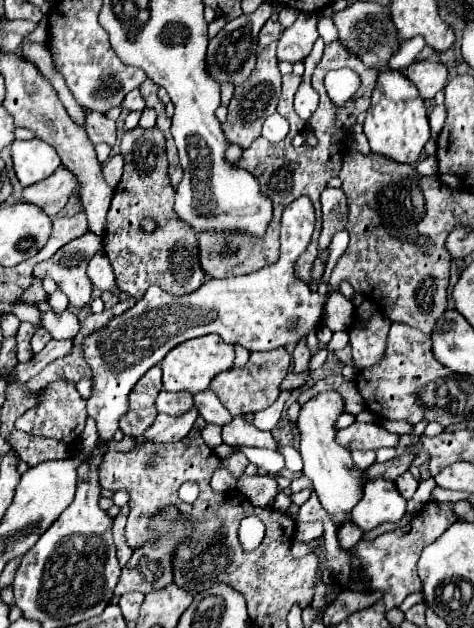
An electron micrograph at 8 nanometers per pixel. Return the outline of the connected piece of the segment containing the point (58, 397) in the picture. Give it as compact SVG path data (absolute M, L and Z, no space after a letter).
M58 380L40 392L40 406L36 410L28 410L16 420L16 430L28 432L40 438L64 438L66 442L74 442L80 438L86 422L86 400L76 392L74 382Z

